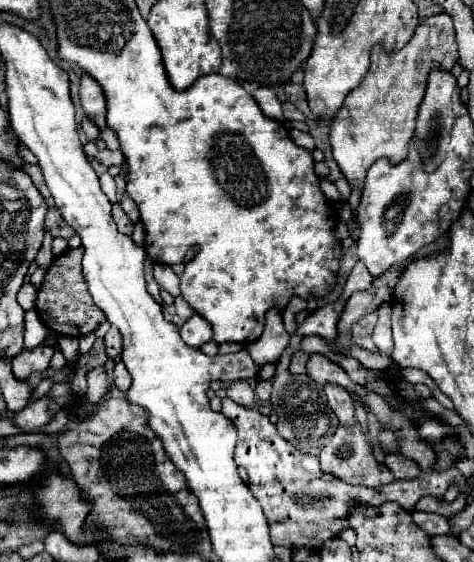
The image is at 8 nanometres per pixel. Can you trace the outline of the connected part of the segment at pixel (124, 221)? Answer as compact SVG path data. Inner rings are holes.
M114 204L114 206L112 206L112 216L114 216L114 222L118 224L118 230L120 230L122 234L130 236L130 234L132 234L132 230L134 230L134 224L132 224L132 222L130 222L130 218L122 212L120 204Z

